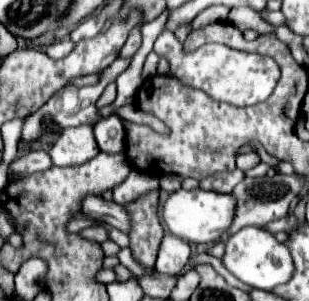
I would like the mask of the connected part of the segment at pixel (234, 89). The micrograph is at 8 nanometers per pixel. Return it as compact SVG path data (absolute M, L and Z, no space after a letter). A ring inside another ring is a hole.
M163 31L157 37L155 53L169 59L171 65L169 73L179 77L185 85L205 91L215 101L231 103L237 107L247 107L247 105L257 105L261 101L267 101L281 77L279 65L271 57L235 51L221 44L208 43L193 53L183 53L183 45L175 39L171 31Z

